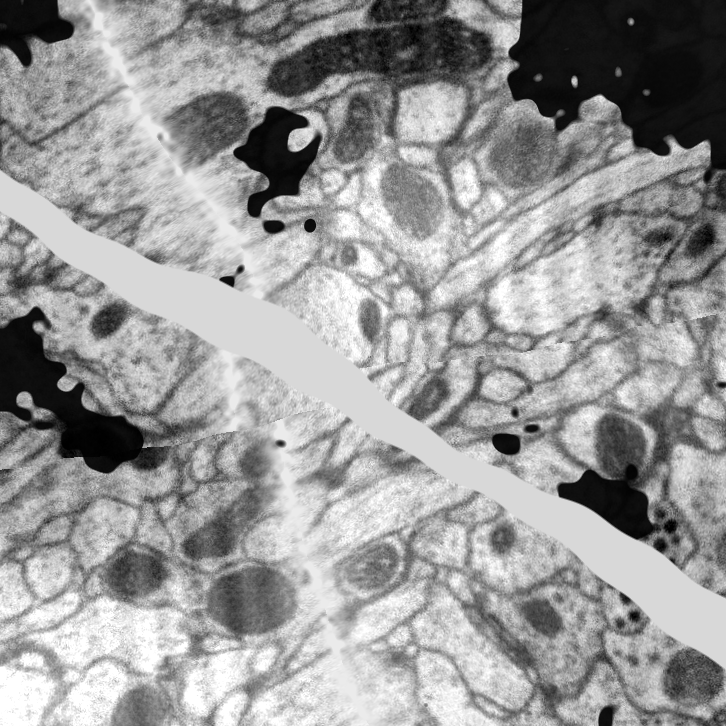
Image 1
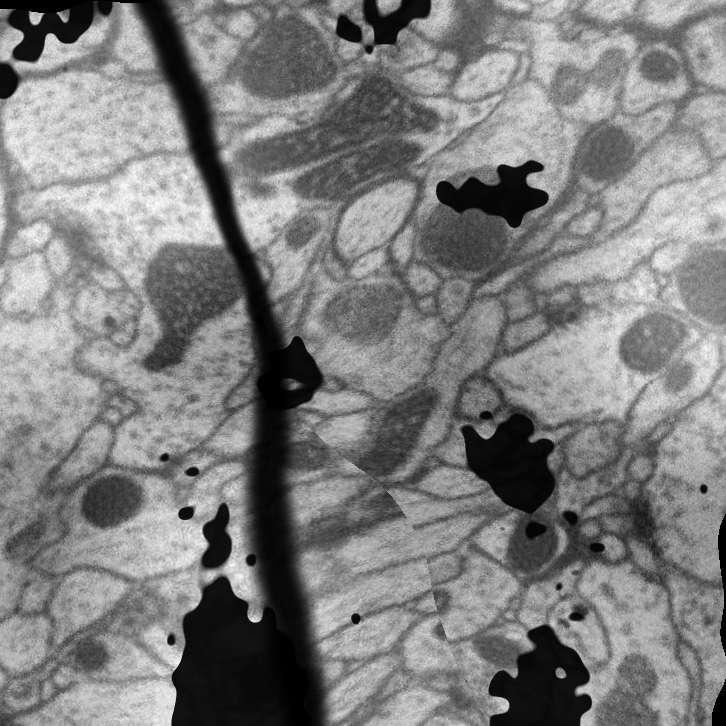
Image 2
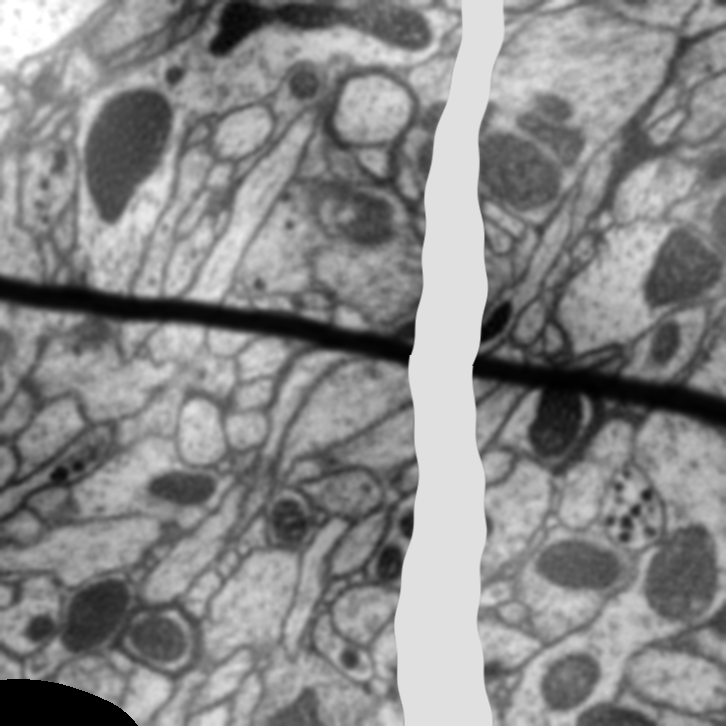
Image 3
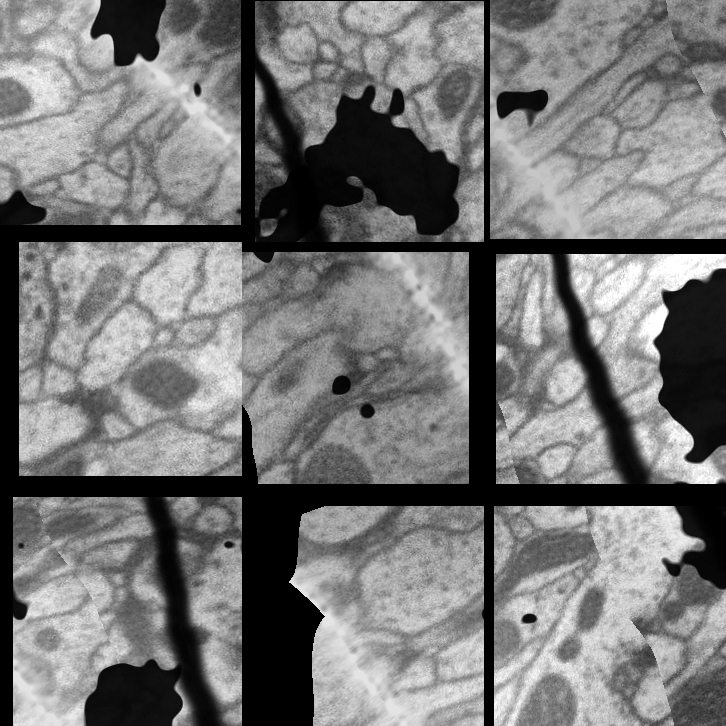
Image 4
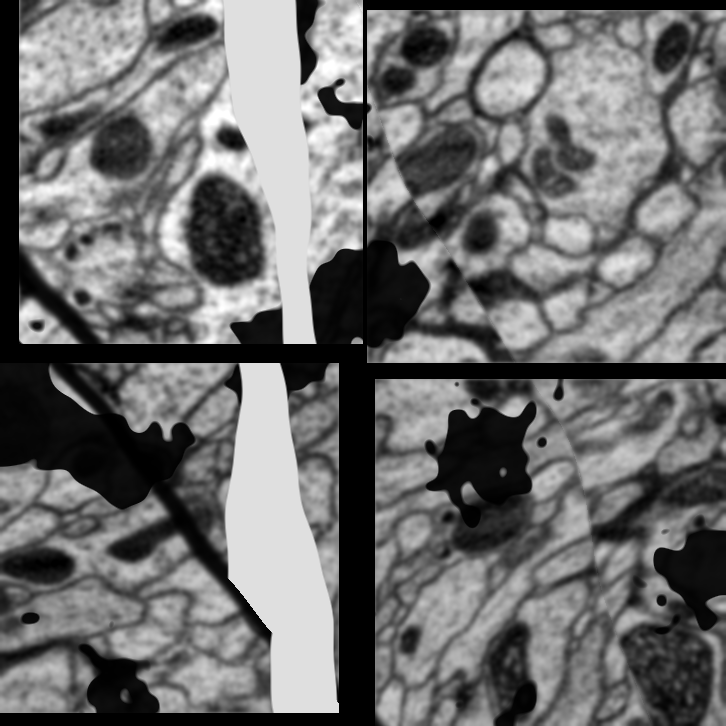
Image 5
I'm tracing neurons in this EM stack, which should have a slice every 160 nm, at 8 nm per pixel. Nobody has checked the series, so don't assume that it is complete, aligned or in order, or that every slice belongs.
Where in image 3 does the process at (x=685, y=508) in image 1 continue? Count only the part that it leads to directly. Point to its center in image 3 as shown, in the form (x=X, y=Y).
(x=693, y=573)

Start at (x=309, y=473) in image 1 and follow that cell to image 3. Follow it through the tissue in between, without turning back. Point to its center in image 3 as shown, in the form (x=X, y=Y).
(x=267, y=358)

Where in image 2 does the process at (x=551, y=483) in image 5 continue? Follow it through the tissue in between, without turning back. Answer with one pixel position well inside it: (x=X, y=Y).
(x=450, y=482)

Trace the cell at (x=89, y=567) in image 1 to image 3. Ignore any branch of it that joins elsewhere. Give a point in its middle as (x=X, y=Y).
(x=55, y=427)

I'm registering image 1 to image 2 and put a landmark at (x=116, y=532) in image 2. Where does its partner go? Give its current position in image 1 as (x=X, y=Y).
(x=143, y=471)

